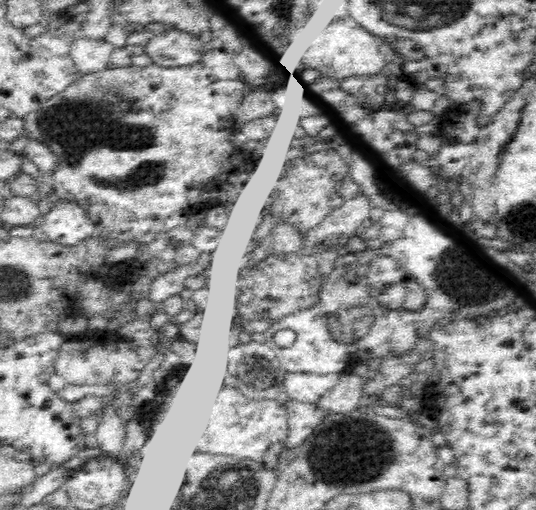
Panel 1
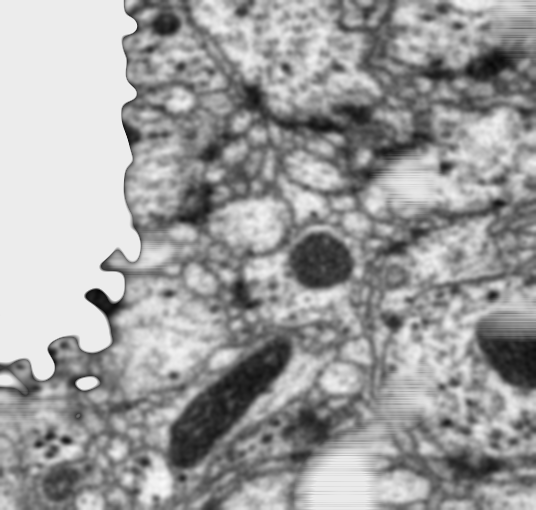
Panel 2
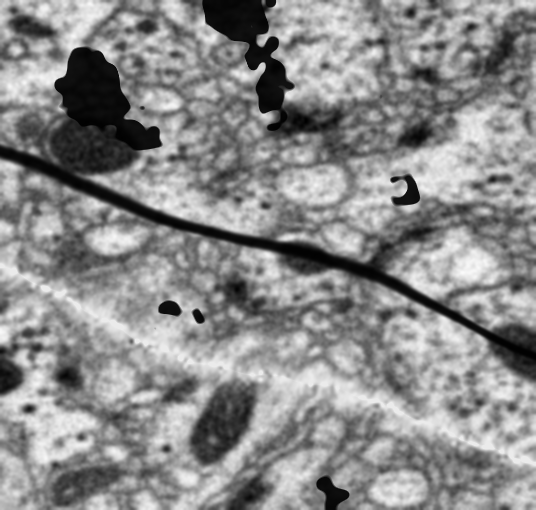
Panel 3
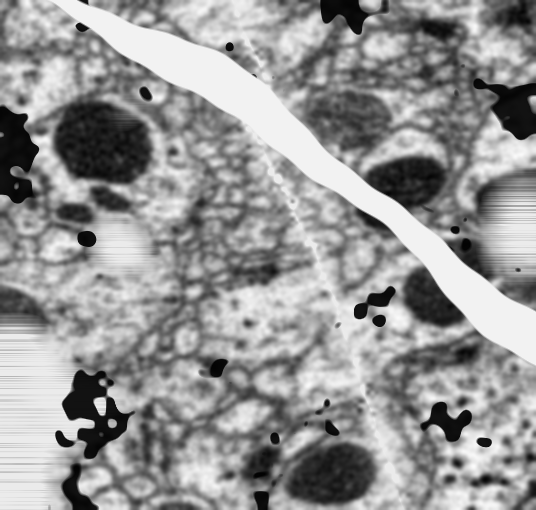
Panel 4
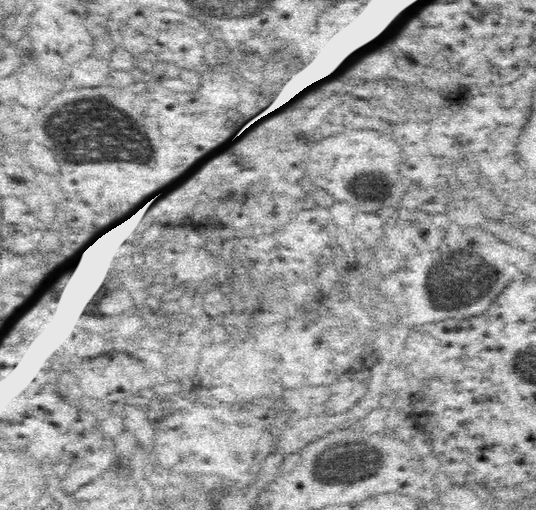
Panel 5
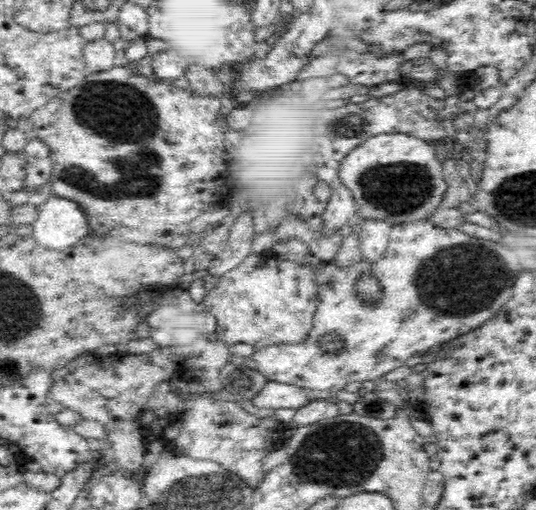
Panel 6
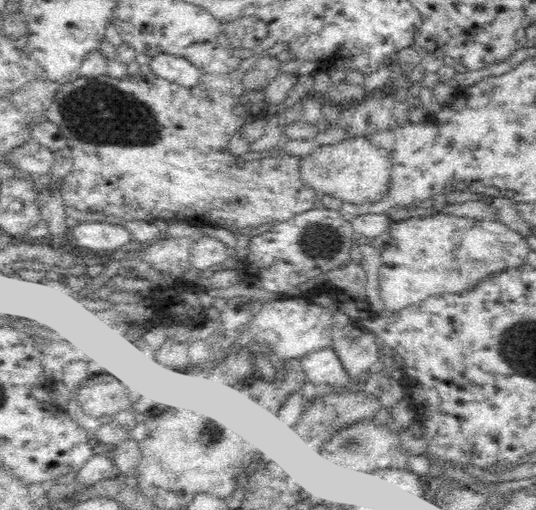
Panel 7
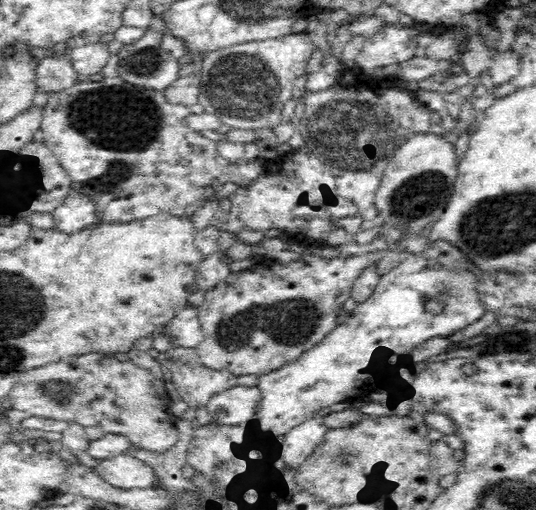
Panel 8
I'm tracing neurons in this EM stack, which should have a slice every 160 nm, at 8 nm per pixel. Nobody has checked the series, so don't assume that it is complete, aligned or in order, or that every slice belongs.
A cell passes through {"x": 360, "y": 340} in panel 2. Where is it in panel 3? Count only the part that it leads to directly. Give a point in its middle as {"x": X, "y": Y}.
{"x": 351, "y": 357}

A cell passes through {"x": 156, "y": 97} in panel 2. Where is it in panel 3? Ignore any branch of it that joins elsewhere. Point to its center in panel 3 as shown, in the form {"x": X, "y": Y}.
{"x": 155, "y": 100}

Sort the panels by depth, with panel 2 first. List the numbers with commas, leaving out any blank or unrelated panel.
2, 3, 7, 5, 1, 6, 4, 8

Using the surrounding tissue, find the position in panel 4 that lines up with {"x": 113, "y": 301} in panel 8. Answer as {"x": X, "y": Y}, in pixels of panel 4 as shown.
{"x": 107, "y": 315}

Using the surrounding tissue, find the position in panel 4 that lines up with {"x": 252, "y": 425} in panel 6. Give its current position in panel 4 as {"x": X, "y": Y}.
{"x": 235, "y": 449}

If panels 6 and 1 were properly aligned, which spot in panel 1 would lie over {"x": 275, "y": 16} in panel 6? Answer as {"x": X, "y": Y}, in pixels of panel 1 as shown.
{"x": 266, "y": 26}

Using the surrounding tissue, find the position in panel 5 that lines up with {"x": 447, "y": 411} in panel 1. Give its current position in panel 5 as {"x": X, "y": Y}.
{"x": 436, "y": 417}

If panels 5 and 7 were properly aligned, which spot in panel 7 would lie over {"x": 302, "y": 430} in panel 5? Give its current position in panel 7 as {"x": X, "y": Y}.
{"x": 306, "y": 400}

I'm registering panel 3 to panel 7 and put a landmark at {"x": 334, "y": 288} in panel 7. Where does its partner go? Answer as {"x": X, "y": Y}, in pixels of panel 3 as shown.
{"x": 323, "y": 292}

